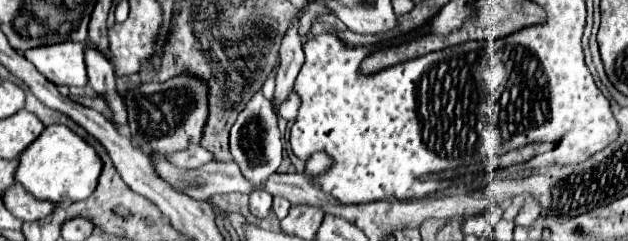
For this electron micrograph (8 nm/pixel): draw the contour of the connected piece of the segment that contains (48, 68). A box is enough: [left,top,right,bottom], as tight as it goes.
[25,43,87,87]

